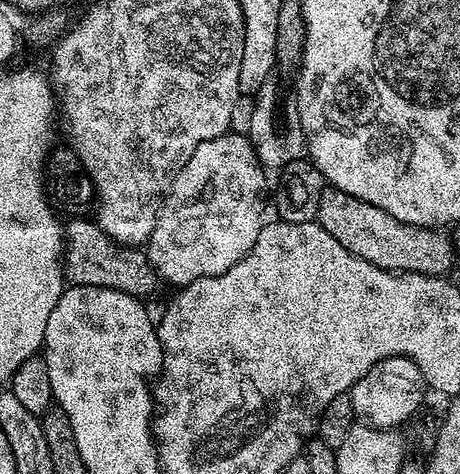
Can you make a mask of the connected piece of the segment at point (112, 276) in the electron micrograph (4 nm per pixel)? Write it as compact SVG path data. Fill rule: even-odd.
M95 219L72 220L64 228L64 274L69 285L78 286L102 286L110 290L122 290L126 294L137 298L148 298L148 295L155 290L158 285L156 269L148 261L147 255L139 247L125 246L117 244L110 239Z

